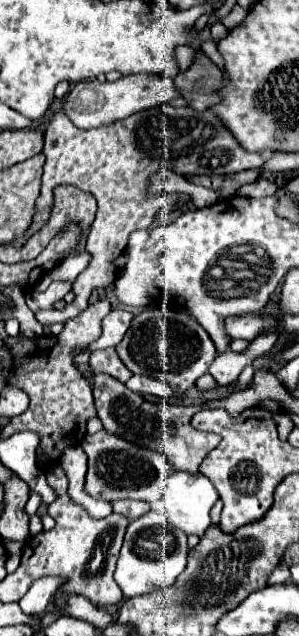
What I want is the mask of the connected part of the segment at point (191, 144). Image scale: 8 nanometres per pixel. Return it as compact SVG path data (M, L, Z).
M161 104L161 106L155 106L155 108L149 108L149 110L143 110L143 112L137 112L121 122L115 122L113 126L103 126L101 130L79 130L75 128L63 112L57 112L45 132L45 146L43 146L43 152L47 156L47 162L45 162L45 170L43 170L43 188L41 188L41 196L39 196L39 202L37 202L37 214L33 218L33 226L29 228L27 236L33 234L35 230L39 230L47 216L51 213L51 200L53 200L53 188L59 186L59 184L71 184L71 186L77 186L85 192L91 192L97 200L97 218L95 222L91 224L91 232L87 236L87 250L89 254L93 256L89 268L85 272L79 274L79 278L73 282L73 292L75 292L75 300L71 304L67 304L62 310L49 309L41 310L35 314L37 320L43 324L43 322L67 322L71 318L75 318L79 312L85 310L87 306L87 300L93 292L93 288L97 286L109 286L113 280L115 280L115 266L111 264L125 248L127 244L127 238L133 230L143 230L143 228L149 228L149 224L153 222L155 214L159 210L173 210L178 200L176 194L161 194L161 196L155 196L151 198L146 196L145 188L147 188L147 180L149 174L153 174L155 170L159 168L167 168L167 170L173 170L177 174L233 174L233 172L241 172L241 170L249 170L249 168L259 168L265 160L261 158L261 154L249 154L245 150L241 150L241 146L237 146L237 142L233 142L233 136L229 134L229 130L225 130L225 126L221 126L221 120L205 110L205 112L197 112L197 110L191 110L187 106L181 106L181 108L173 108L169 104Z

